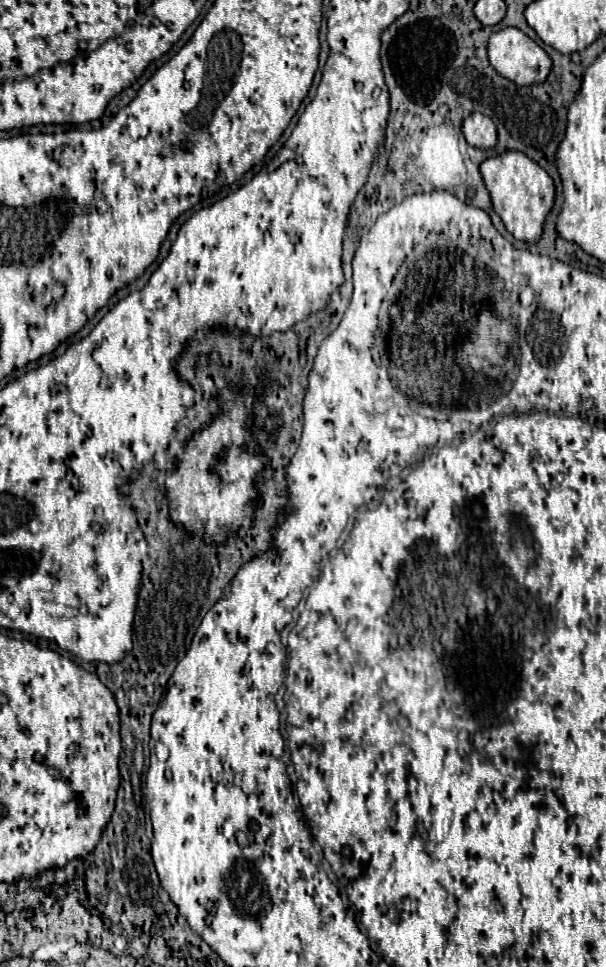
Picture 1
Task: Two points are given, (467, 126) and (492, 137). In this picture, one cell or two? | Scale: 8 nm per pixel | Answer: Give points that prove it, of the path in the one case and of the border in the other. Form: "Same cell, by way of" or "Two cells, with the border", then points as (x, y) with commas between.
Same cell, by way of (476, 138)

